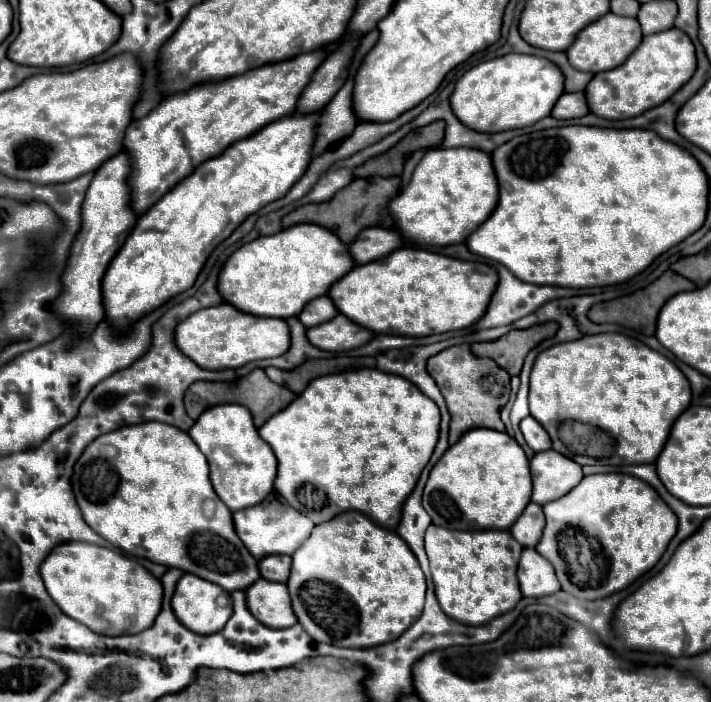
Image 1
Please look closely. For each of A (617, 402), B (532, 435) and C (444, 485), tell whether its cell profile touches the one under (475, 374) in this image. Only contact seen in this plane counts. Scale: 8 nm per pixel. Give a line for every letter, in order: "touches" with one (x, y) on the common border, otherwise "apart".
A: apart
B: apart
C: touches (477, 427)

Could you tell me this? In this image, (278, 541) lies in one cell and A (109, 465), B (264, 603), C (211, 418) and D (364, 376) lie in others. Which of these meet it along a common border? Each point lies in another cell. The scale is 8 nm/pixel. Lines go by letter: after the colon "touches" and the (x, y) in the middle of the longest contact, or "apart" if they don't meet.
A: touches (241, 539)
B: apart
C: touches (255, 504)
D: touches (293, 506)

